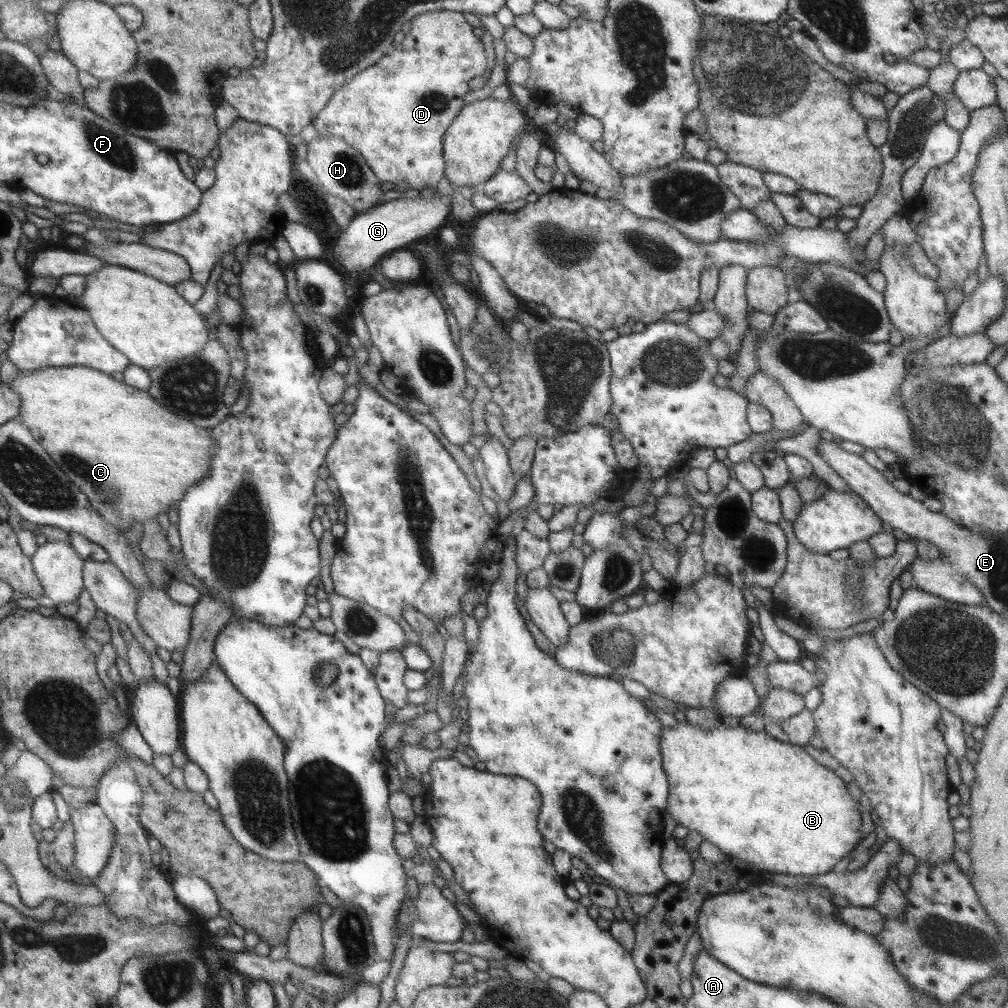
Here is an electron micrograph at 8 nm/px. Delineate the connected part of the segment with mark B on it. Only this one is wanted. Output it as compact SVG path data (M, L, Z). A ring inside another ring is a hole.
M677 721L674 726L662 727L659 739L661 762L665 777L667 777L667 788L669 789L665 811L675 820L676 824L687 828L688 831L695 830L702 840L707 840L708 843L719 848L721 852L733 856L737 860L743 860L747 864L752 864L760 871L810 877L839 869L843 857L846 858L850 850L859 843L861 838L859 802L855 802L849 796L845 783L839 776L835 775L831 769L817 763L803 747L780 742L769 736L764 730L756 732L738 724L729 726L721 722L715 728L706 730L688 722Z

